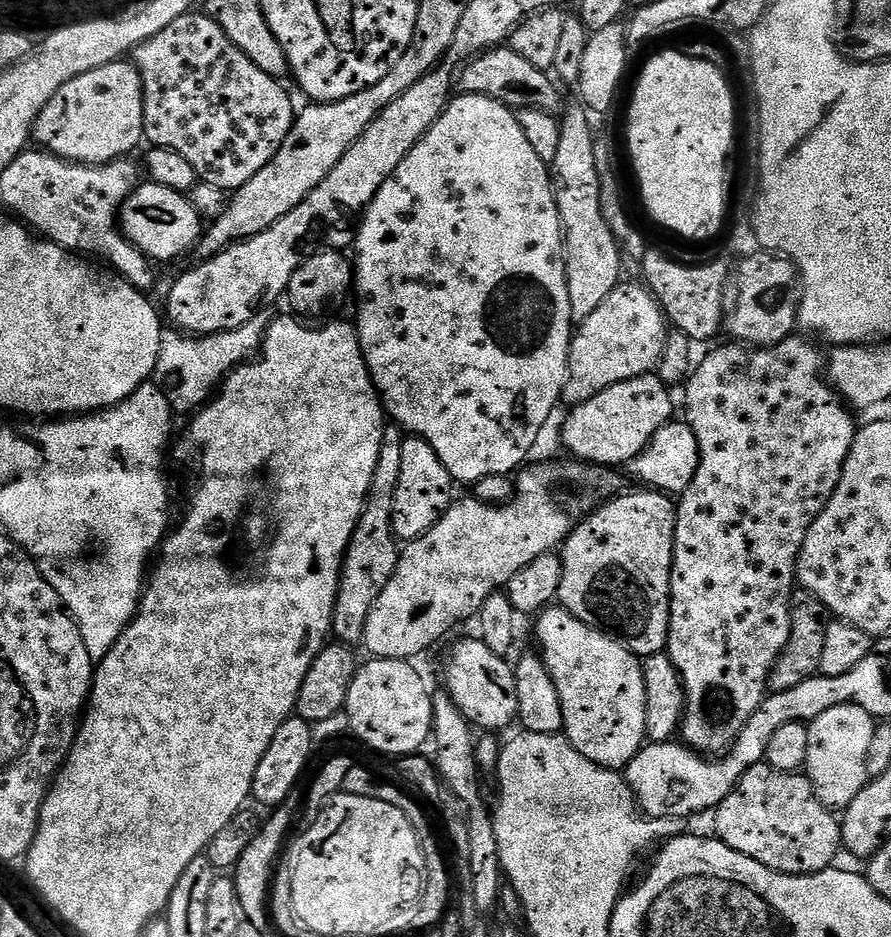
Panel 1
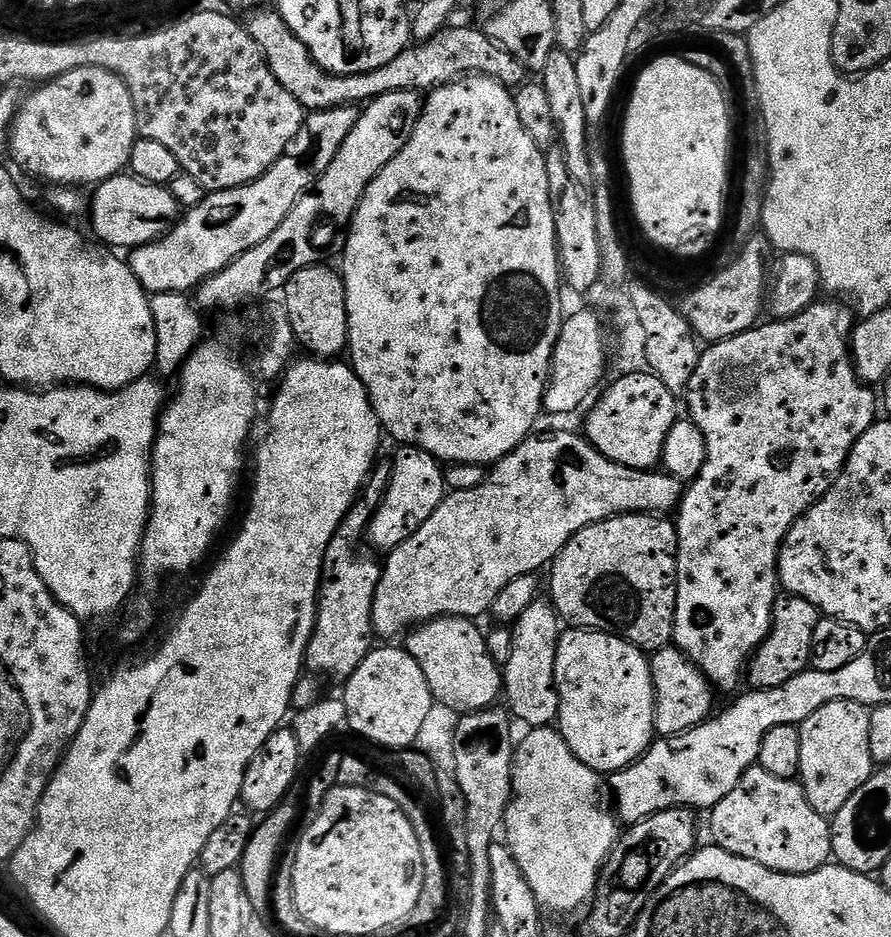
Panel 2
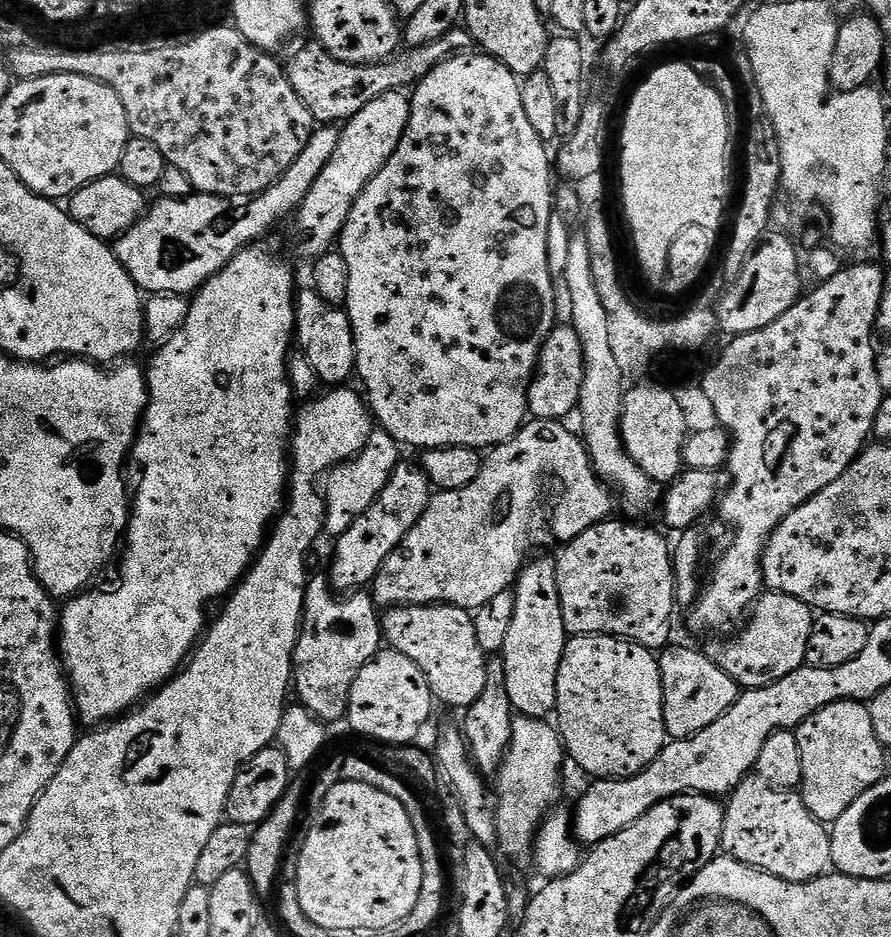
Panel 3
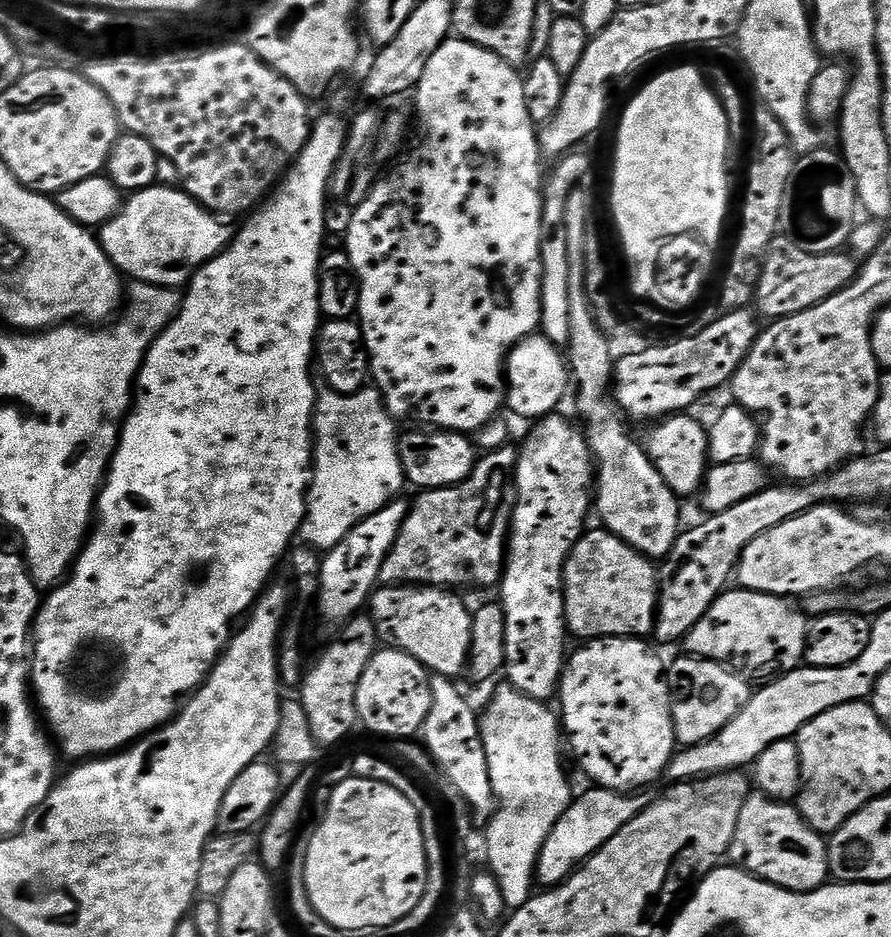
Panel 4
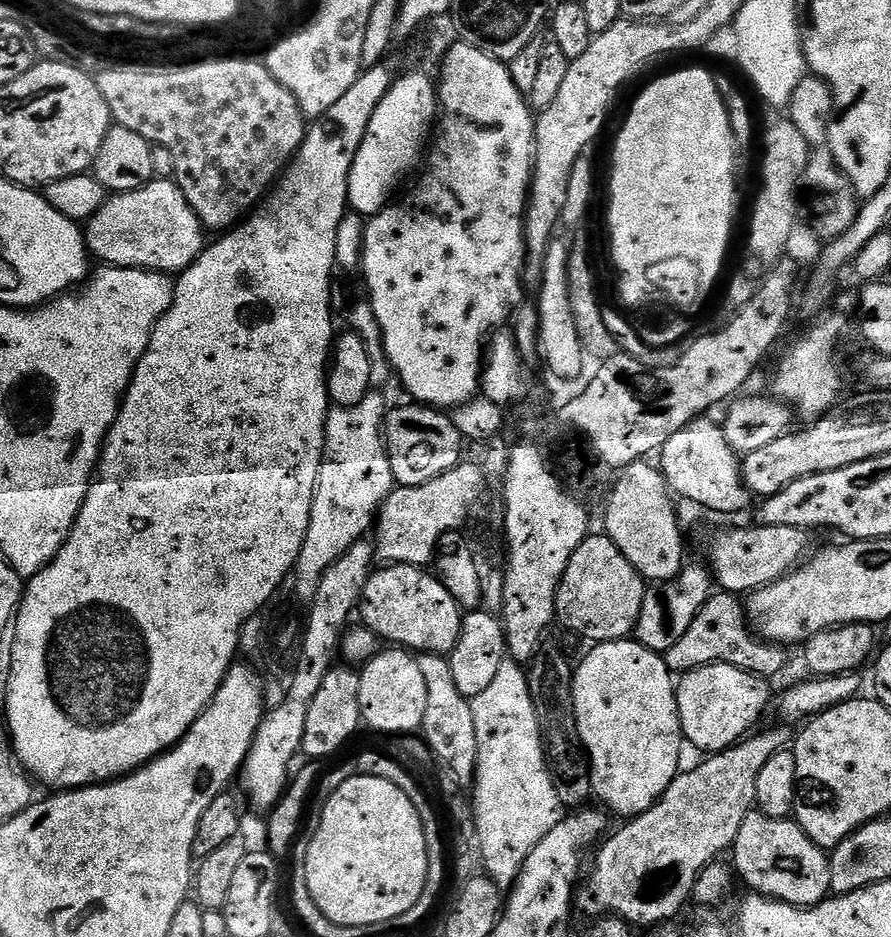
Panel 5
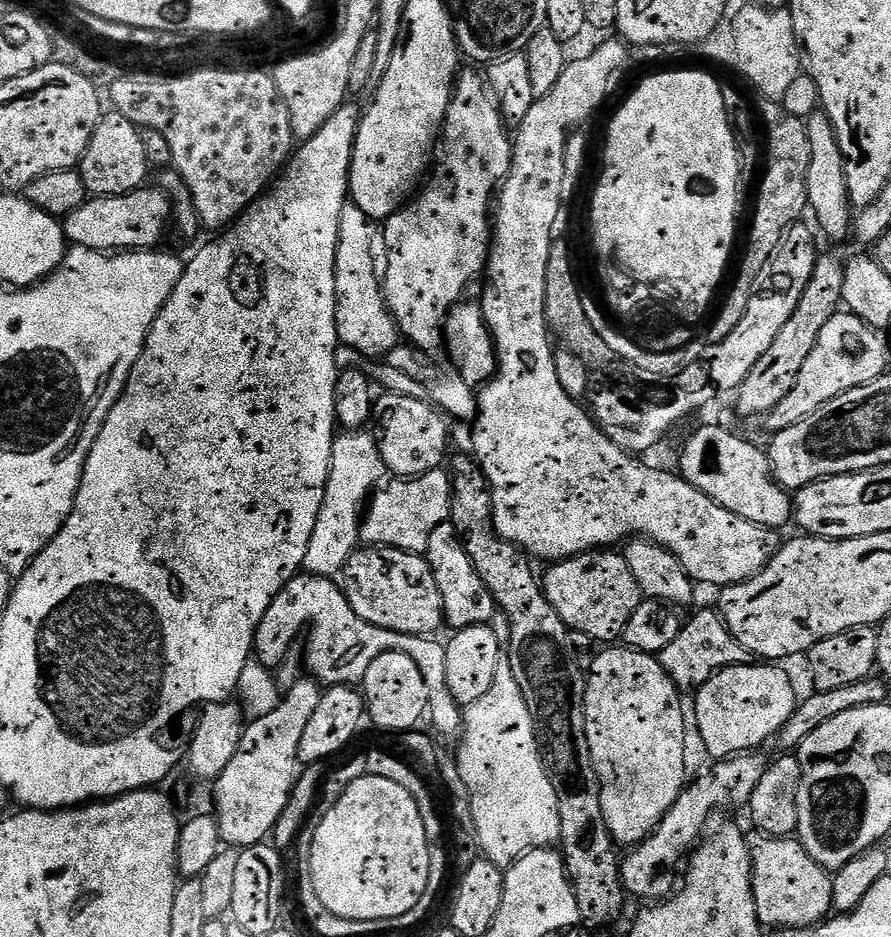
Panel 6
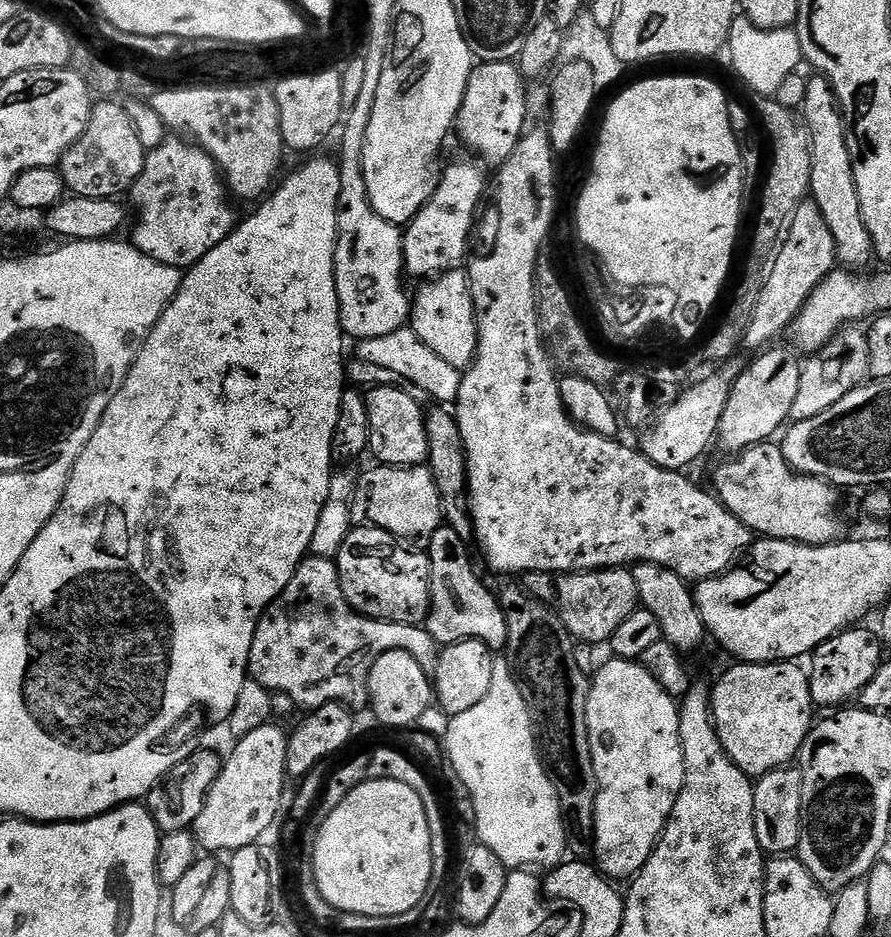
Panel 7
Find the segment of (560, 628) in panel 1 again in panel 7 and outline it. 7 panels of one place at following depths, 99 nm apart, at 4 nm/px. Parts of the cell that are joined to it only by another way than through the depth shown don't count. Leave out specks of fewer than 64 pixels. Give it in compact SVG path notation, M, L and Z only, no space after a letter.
M608 658L608 661L597 670L596 676L591 677L590 687L588 689L588 701L586 702L586 726L590 734L590 754L594 762L594 774L598 782L598 794L596 795L596 830L594 833L594 852L596 848L596 860L600 863L599 871L603 873L609 881L616 880L627 881L635 877L644 867L646 862L652 856L660 836L664 833L664 827L668 824L670 814L674 810L674 802L682 790L684 781L684 755L682 754L682 738L680 737L680 709L677 701L650 674L641 664L635 660L622 660L619 658Z

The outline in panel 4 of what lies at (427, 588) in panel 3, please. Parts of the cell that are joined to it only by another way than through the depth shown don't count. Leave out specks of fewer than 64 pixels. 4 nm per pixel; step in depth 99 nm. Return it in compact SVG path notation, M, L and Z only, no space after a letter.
M505 446L499 451L489 451L487 454L481 455L476 461L476 468L462 481L461 484L452 484L449 488L429 488L421 491L420 496L415 501L411 501L408 509L408 517L406 522L402 522L402 530L398 534L398 538L394 542L394 546L390 550L390 554L386 558L386 562L382 562L382 570L380 571L380 584L384 586L431 586L433 588L443 588L445 590L460 590L463 584L473 584L476 588L492 588L495 589L499 585L504 575L504 558L506 555L506 537L512 519L512 508L516 504L516 458L517 449L512 446Z

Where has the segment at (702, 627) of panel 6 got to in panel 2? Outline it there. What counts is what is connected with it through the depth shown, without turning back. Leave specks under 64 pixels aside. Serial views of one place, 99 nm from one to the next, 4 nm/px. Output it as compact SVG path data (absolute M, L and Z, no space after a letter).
M781 595L774 606L772 615L772 629L764 645L752 655L746 669L746 680L753 689L763 690L777 688L790 678L794 678L799 672L805 671L812 663L812 647L814 646L814 626L822 619L822 613L818 611L806 598Z

